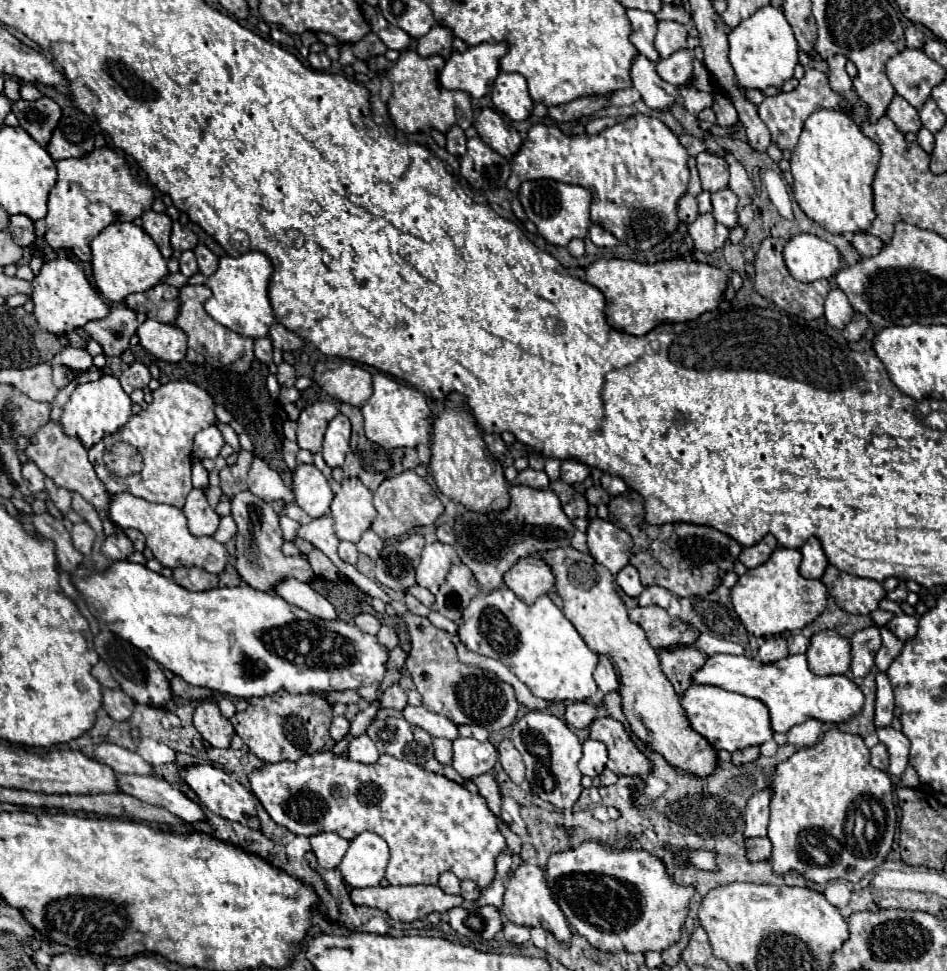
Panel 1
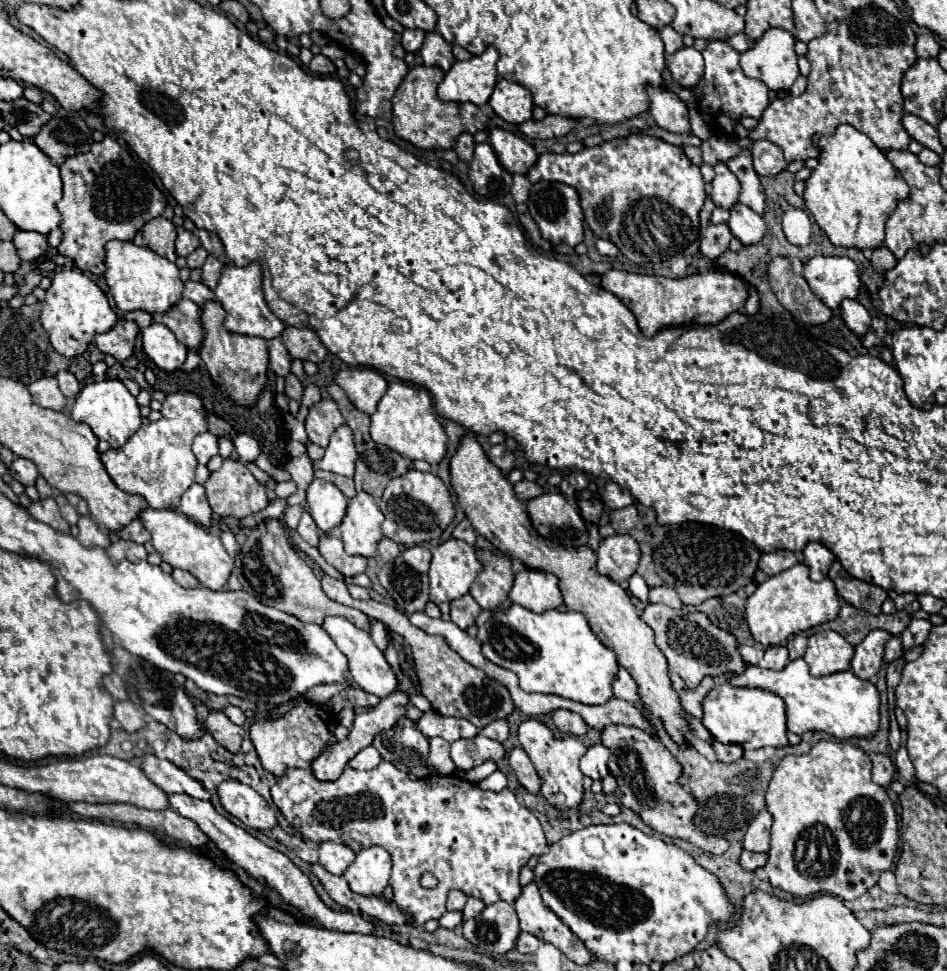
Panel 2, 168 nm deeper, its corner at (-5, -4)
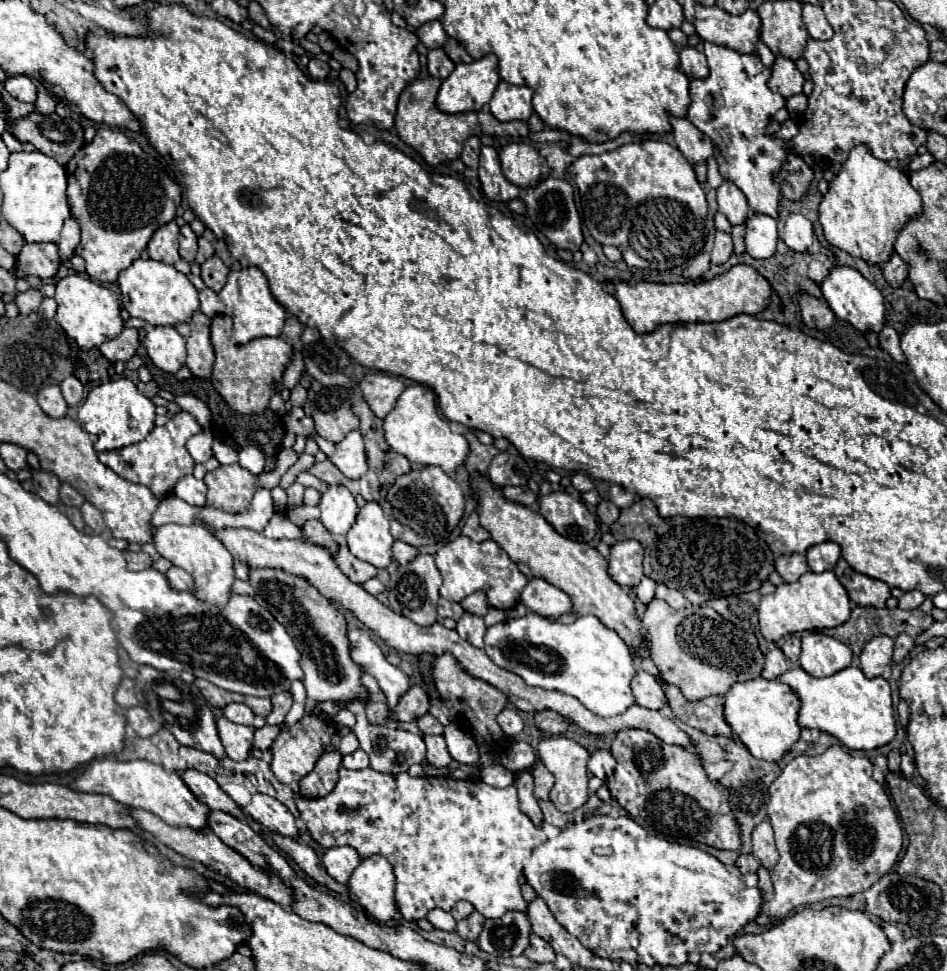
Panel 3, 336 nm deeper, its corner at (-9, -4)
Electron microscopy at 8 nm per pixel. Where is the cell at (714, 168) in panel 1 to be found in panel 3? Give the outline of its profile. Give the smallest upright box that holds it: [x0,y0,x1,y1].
[718,182,750,226]

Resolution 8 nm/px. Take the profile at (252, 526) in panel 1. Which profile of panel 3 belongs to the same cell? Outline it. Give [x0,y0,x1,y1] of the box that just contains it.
[250,570,370,714]

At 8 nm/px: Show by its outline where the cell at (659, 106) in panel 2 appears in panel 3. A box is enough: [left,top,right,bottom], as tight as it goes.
[670,116,714,164]

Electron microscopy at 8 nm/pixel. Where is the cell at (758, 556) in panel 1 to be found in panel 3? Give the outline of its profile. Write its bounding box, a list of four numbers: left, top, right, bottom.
[776,554,808,582]

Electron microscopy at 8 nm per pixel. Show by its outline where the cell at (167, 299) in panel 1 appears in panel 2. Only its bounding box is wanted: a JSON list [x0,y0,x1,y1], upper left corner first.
[152,298,204,348]

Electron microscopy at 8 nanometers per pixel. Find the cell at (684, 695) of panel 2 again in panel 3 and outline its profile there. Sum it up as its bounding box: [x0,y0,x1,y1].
[662,684,732,736]

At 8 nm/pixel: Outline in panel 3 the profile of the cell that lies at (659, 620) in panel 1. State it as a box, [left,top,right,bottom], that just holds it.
[642,598,764,702]

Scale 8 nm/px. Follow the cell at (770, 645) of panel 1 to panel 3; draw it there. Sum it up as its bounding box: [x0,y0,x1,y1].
[762,648,798,680]

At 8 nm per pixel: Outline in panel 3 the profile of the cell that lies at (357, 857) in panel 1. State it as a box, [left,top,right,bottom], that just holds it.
[348,856,396,922]

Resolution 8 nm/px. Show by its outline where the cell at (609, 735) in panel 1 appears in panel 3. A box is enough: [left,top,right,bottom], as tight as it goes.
[606,728,742,850]

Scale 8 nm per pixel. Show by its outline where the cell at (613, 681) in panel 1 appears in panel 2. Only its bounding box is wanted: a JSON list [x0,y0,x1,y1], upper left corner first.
[612,668,640,706]

